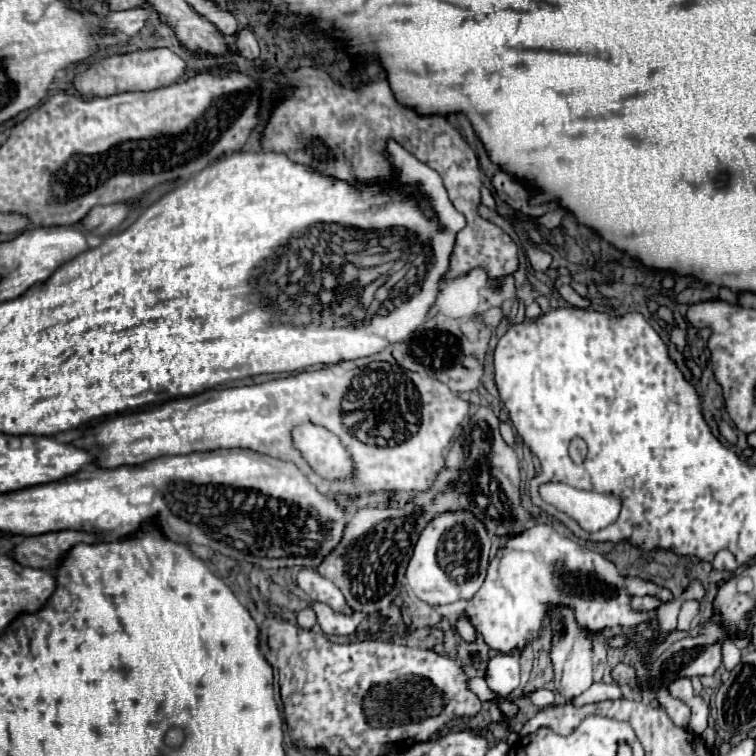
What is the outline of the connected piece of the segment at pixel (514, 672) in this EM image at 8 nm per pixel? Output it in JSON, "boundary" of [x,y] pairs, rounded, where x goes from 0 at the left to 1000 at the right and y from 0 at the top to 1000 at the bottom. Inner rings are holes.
{"boundary":[[[659,865],[646,873],[643,899],[656,918],[677,918],[688,905],[688,878],[675,865]]]}

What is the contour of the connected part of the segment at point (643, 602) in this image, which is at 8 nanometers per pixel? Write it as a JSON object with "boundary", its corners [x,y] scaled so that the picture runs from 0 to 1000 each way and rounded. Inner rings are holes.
{"boundary":[[[852,788],[852,791],[836,791],[836,802],[839,804],[852,804],[852,807],[862,807],[870,804],[876,796],[865,788]]]}

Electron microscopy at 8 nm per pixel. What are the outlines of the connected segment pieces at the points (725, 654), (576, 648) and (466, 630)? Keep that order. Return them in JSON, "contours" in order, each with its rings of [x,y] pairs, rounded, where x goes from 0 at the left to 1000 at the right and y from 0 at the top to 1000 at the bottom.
{"contours":[[[[960,839],[960,844],[955,847],[955,873],[958,873],[958,881],[960,881],[960,892],[955,894],[955,899],[960,899],[963,897],[963,892],[966,892],[966,886],[974,881],[974,876],[979,873],[976,870],[976,865],[979,865],[979,857],[976,857],[976,852]]],[[[733,804],[728,810],[728,831],[733,833],[733,854],[730,854],[728,870],[730,870],[733,892],[735,892],[733,894],[735,913],[741,918],[749,918],[754,926],[759,918],[778,913],[778,907],[783,905],[783,849],[786,844],[762,825],[759,807],[754,804]]],[[[606,817],[606,820],[603,820],[603,836],[606,836],[606,841],[614,844],[614,847],[622,847],[622,849],[630,847],[630,833],[627,833],[627,828],[619,823],[619,817]]]]}

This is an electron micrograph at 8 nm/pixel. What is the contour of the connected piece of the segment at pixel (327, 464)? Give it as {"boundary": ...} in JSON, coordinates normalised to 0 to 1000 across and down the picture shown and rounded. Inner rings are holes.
{"boundary":[[[402,558],[386,569],[389,590],[410,619],[431,635],[452,635],[468,627],[468,611],[450,579],[415,558]]]}

